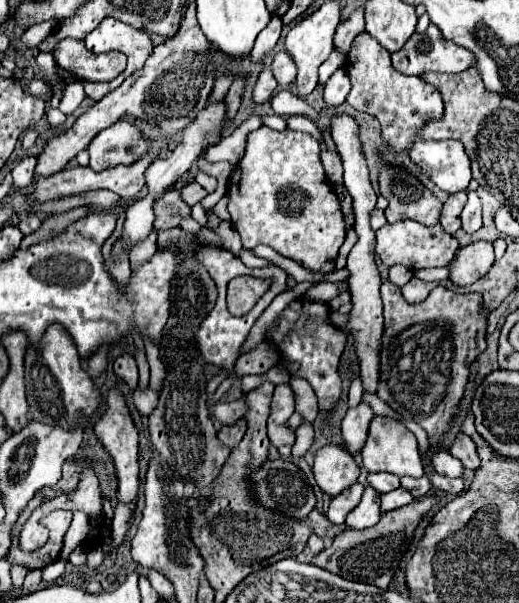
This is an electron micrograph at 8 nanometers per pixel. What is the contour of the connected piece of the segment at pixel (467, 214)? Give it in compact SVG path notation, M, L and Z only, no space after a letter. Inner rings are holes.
M469 192L469 200L463 208L461 220L463 220L463 230L467 234L473 234L481 228L481 200L479 200L477 192Z

